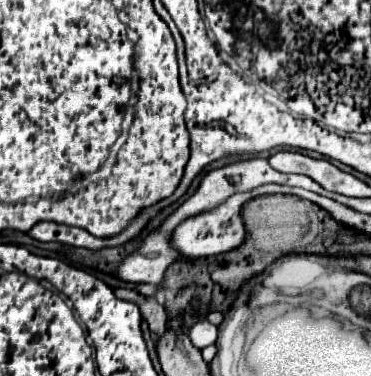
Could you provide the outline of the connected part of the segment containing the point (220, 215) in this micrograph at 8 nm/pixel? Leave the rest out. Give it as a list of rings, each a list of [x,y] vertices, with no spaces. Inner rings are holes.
[[[253,190],[235,192],[233,196],[229,196],[223,204],[215,206],[213,210],[189,216],[187,220],[183,220],[173,230],[173,234],[171,234],[171,246],[179,254],[191,256],[191,258],[197,258],[197,256],[215,256],[215,254],[221,254],[221,252],[227,252],[231,248],[239,246],[243,242],[243,238],[245,238],[245,228],[243,228],[243,220],[239,216],[239,210],[241,210],[241,204],[245,204],[251,198],[255,198]]]

